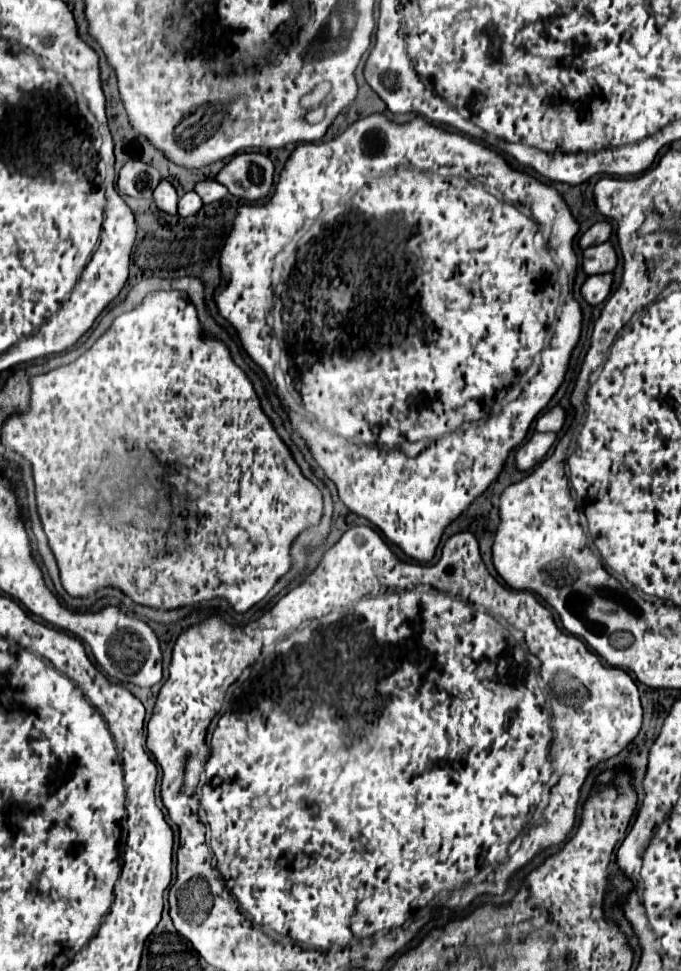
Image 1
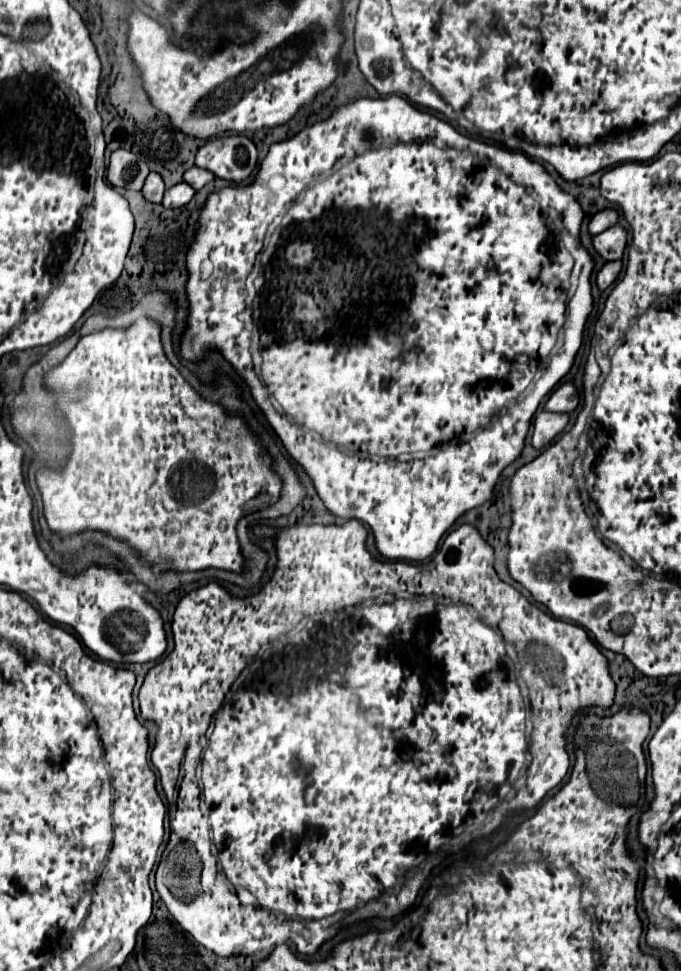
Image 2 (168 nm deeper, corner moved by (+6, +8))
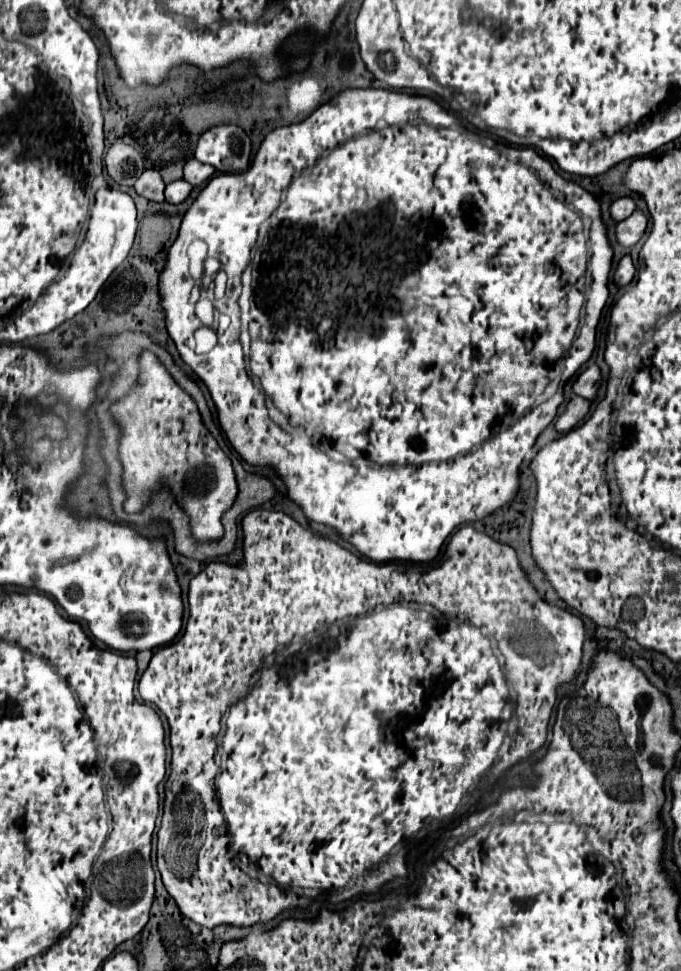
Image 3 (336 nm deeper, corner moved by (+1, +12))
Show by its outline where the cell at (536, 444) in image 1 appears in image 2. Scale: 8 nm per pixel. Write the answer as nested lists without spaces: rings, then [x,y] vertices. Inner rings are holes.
[[[541,412],[535,418],[535,426],[533,426],[533,436],[531,436],[531,444],[533,448],[543,448],[547,446],[555,436],[559,436],[565,426],[569,424],[569,414],[565,412]]]

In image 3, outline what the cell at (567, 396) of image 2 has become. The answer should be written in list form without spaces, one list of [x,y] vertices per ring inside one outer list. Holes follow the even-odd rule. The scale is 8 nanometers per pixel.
[[[590,366],[576,378],[576,382],[572,384],[572,392],[586,398],[586,400],[594,400],[600,380],[602,380],[602,376],[600,376],[598,366]]]

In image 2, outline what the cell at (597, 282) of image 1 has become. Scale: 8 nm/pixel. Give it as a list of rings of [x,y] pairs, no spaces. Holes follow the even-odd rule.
[[[615,260],[615,262],[607,262],[599,270],[599,274],[597,274],[597,286],[599,286],[599,290],[605,290],[607,286],[611,286],[617,280],[617,276],[621,272],[621,266],[623,266],[623,262]]]

